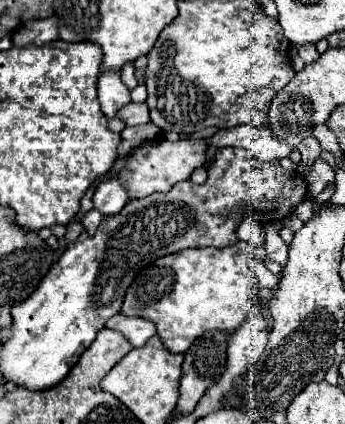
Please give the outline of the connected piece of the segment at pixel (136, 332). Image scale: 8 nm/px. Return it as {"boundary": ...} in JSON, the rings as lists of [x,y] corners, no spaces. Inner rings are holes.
{"boundary":[[[116,314],[106,322],[106,328],[120,332],[134,348],[140,348],[148,342],[150,336],[156,334],[156,326],[144,318],[132,318]]]}

